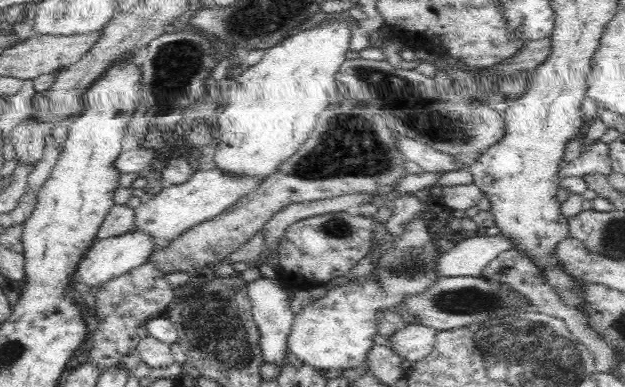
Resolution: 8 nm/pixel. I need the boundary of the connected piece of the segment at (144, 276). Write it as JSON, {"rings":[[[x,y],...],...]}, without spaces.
{"rings":[[[149,261],[137,269],[102,283],[97,288],[96,310],[100,321],[93,333],[90,361],[103,370],[113,365],[125,365],[133,371],[141,361],[136,350],[140,342],[137,329],[143,322],[161,314],[172,303],[174,287],[167,281],[166,275]]]}

